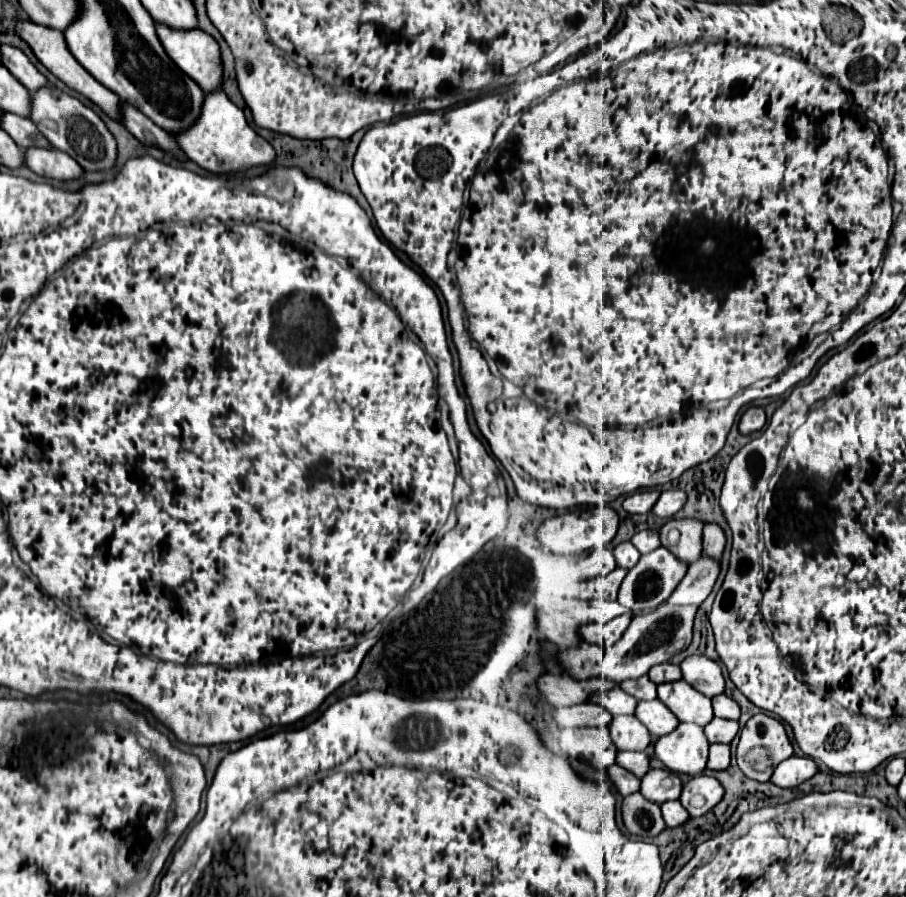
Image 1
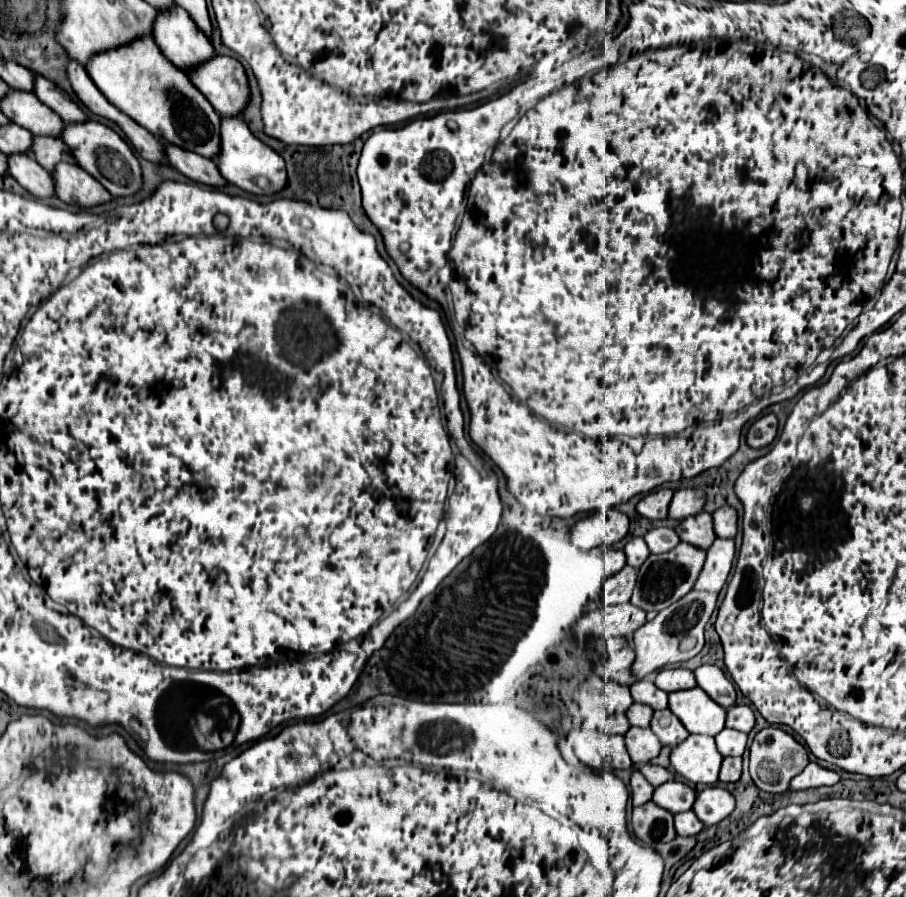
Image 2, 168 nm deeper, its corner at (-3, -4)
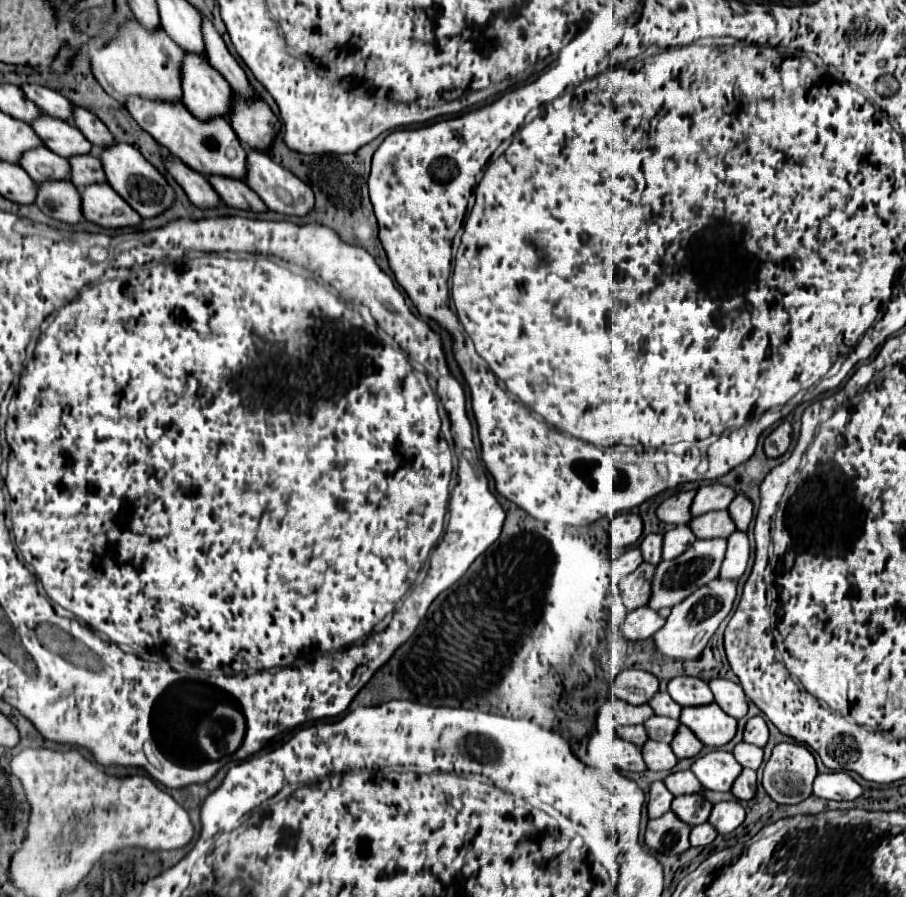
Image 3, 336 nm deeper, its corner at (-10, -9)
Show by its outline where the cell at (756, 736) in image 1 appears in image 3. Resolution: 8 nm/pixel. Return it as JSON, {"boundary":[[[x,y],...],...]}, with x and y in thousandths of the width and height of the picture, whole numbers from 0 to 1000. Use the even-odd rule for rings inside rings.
{"boundary":[[[861,828],[854,833],[850,848],[845,851],[843,857],[843,880],[845,884],[863,897],[879,897],[887,891],[892,891],[896,886],[896,873],[903,864],[901,857],[901,848],[898,842],[887,833],[887,831],[879,831],[879,828]]]}

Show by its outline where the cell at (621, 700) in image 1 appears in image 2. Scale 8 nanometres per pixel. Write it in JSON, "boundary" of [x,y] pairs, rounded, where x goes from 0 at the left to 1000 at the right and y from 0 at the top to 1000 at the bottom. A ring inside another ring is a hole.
{"boundary":[[[699,783],[696,789],[690,794],[694,807],[696,807],[696,809],[708,809],[708,812],[714,812],[714,809],[716,809],[719,796],[721,796],[721,789],[719,789],[719,787],[714,787],[714,785],[703,785],[703,783]]]}

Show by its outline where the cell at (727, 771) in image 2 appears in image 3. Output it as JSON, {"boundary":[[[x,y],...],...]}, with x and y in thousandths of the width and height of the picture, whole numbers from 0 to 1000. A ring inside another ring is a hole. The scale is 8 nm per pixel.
{"boundary":[[[821,857],[808,877],[808,886],[817,893],[828,893],[834,886],[834,860]]]}

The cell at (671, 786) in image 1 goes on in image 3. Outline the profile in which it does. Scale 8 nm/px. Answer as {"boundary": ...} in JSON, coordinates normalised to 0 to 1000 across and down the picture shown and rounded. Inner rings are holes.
{"boundary":[[[753,886],[744,889],[742,893],[742,904],[759,920],[773,920],[779,918],[786,904],[786,895],[777,886]]]}

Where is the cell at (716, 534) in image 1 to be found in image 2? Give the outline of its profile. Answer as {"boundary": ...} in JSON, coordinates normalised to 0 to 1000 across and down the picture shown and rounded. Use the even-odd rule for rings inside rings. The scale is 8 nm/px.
{"boundary":[[[798,564],[787,571],[787,591],[791,600],[809,600],[813,595],[813,573],[809,566]]]}

